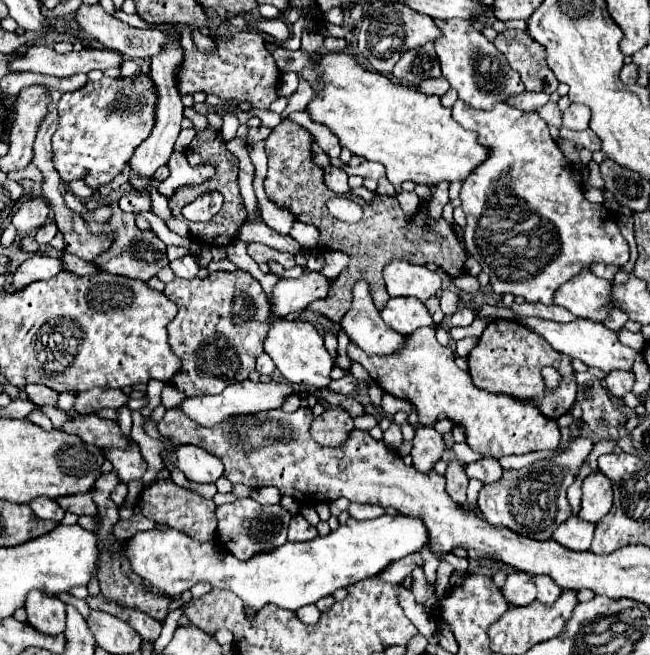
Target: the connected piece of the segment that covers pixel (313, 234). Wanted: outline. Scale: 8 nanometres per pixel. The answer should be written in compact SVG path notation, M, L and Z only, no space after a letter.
M295 221L295 225L289 231L289 235L293 235L293 239L297 239L297 243L301 243L301 247L307 251L319 247L319 235L317 233L319 231L313 225L299 223L299 221Z

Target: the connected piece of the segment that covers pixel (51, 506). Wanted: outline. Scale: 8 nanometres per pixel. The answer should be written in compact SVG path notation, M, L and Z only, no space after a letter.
M49 497L33 499L33 501L29 501L29 507L31 507L31 511L33 511L39 519L51 519L51 521L55 521L55 523L59 523L59 521L63 519L63 515L65 515L65 511L63 511L53 499L49 499Z

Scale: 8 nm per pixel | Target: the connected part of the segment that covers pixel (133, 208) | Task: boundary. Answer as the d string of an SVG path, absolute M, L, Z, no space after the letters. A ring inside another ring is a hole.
M141 191L141 197L137 195L123 195L119 199L119 207L125 213L141 213L141 211L149 211L151 207L151 197L149 191Z

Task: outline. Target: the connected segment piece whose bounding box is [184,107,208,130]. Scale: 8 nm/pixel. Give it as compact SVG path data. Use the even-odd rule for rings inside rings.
M192 107L185 108L184 117L193 122L195 130L201 130L208 126L206 117L197 113Z

